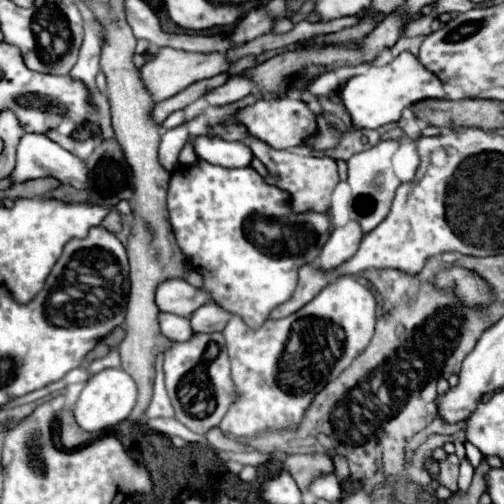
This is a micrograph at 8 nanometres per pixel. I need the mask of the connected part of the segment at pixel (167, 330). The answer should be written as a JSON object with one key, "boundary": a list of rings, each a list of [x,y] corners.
{"boundary":[[[160,313],[158,323],[160,323],[162,335],[172,339],[172,341],[188,341],[194,335],[192,329],[188,327],[186,317],[178,317],[178,315],[172,315],[172,313]]]}

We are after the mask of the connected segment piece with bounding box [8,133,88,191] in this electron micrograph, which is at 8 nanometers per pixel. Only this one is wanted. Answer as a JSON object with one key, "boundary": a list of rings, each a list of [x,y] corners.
{"boundary":[[[26,133],[18,145],[18,159],[16,159],[16,169],[8,177],[12,183],[24,183],[30,179],[42,179],[42,177],[54,177],[64,185],[72,185],[78,191],[88,189],[88,169],[80,157],[74,153],[66,151],[58,143],[50,141],[46,135],[38,133]]]}

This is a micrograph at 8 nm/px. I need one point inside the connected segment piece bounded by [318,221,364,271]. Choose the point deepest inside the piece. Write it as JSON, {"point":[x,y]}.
{"point":[344,242]}

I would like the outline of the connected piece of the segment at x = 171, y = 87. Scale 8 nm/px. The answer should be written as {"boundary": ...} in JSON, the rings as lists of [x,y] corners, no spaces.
{"boundary":[[[162,47],[158,55],[140,69],[140,79],[154,101],[164,101],[200,79],[208,79],[228,71],[228,67],[230,63],[224,53],[186,53],[172,47]]]}

